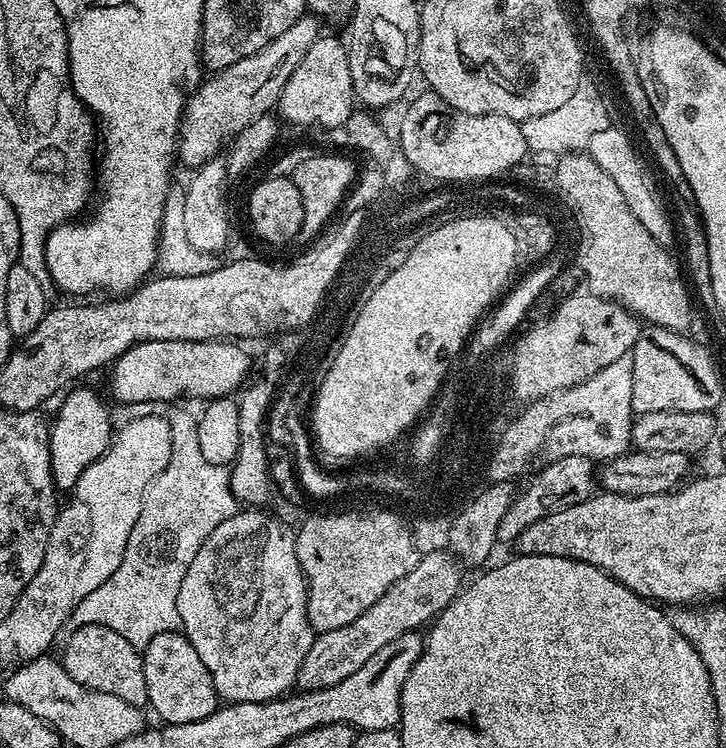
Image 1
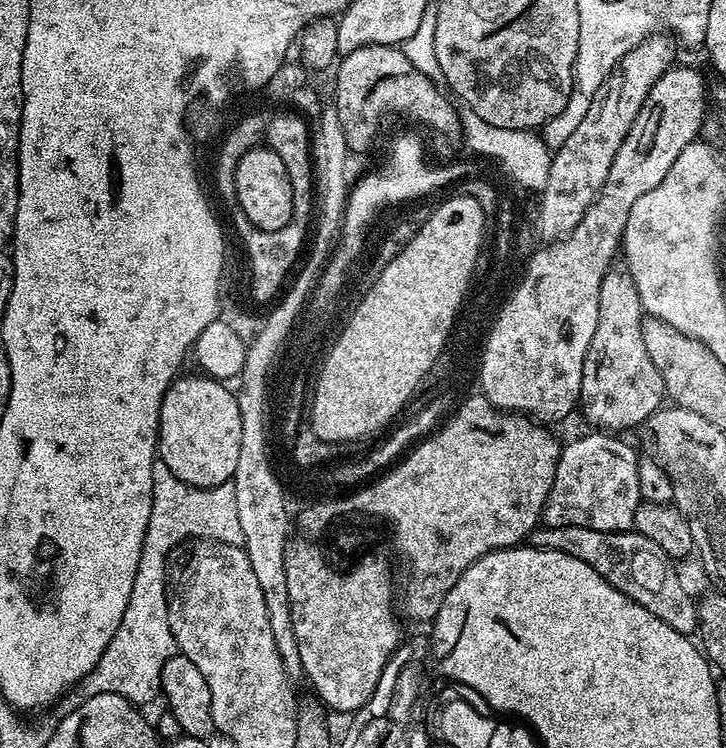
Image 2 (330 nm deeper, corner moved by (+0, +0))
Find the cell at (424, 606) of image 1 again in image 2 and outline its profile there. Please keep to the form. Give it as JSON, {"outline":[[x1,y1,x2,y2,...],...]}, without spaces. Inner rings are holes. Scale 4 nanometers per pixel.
{"outline":[[540,526,532,533,530,544,533,548,545,548,562,554,570,554,570,558,578,558,594,566,594,570,598,570,598,574,602,574,602,578,606,578,610,586,614,586,619,592,626,594,634,602,638,602,638,606,646,606,646,610,650,610,654,618,662,618,666,626,685,634,697,631,700,622,696,613,698,600,695,595,692,597,688,593,687,586,680,581,680,576,676,573,677,561,668,556,666,550,662,550,662,546,650,542,650,538,646,538,641,532,635,530,603,532,602,530,586,530,586,526,558,526,557,528]]}

